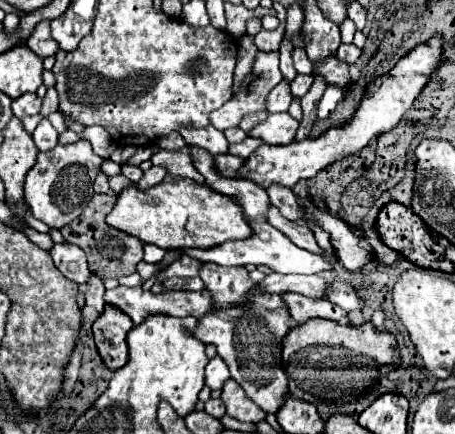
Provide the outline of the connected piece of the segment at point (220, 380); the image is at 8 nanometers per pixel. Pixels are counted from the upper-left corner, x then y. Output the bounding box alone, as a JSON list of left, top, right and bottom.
[205,357,229,391]

